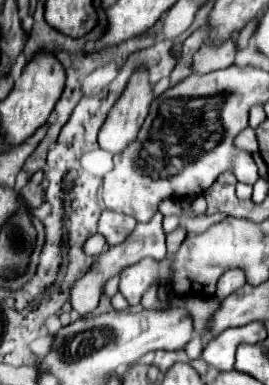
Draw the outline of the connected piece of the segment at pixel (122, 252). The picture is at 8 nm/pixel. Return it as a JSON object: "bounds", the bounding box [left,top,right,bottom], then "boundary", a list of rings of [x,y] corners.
{"bounds":[70,212,166,316],"boundary":[[[156,212],[154,218],[150,222],[138,222],[136,228],[130,232],[130,236],[126,238],[126,242],[122,244],[116,244],[116,246],[108,246],[100,256],[94,258],[92,266],[88,268],[88,272],[78,278],[72,288],[70,288],[70,304],[72,308],[80,314],[80,316],[86,316],[86,314],[92,314],[100,302],[100,296],[102,296],[102,288],[104,284],[116,276],[118,272],[122,272],[122,268],[130,266],[130,264],[136,264],[138,260],[142,258],[154,258],[154,260],[162,260],[166,256],[166,234],[162,230],[162,214]]]}

